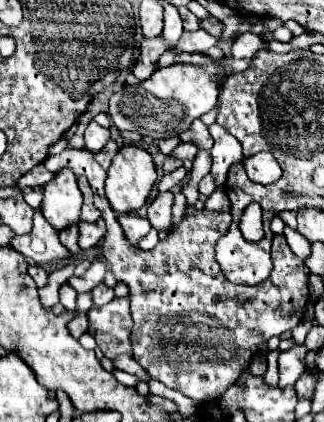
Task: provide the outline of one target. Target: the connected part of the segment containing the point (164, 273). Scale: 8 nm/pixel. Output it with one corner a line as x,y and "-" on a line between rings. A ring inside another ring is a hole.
64,150
58,156
48,156
44,160
44,166
50,172
60,172
62,168
70,168
76,176
86,176
90,182
90,188
94,190
94,206
100,210
104,222
106,222
106,236
102,242
102,252
106,262
110,264
110,272
118,282
124,282
130,290
132,298
132,320
134,328
130,334
132,348
134,348
134,360
156,380
166,384
168,388
174,388
192,400
204,404
206,400
218,400
234,380
238,380
240,372
248,368
254,352
258,352
260,344
268,342
272,336
280,336
286,330
292,330
298,326
298,322
304,316
304,308
308,304
308,272
304,262
288,248
286,238
280,234
280,238
272,239
271,258
273,262
272,274
268,280
264,280
258,286
238,286
228,282
220,266
214,260
214,246
220,236
228,232
228,226
232,222
232,216
228,212
210,212
210,210
196,210
184,216
184,220
174,226
174,230
168,232
168,238
160,242
154,250
144,252
136,246
132,246
118,220
116,212
110,208
106,196
104,196
104,180
106,172
102,166
94,160
94,156
88,150
-
274,240
278,240
278,248
274,251

